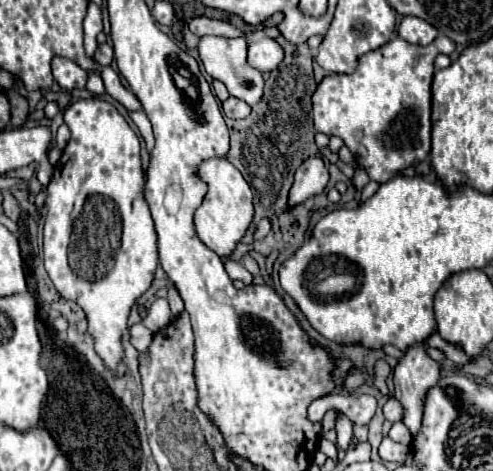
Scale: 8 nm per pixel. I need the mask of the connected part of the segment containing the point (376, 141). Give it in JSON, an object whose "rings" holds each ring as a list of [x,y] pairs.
{"rings":[[[393,35],[383,47],[359,55],[353,73],[333,73],[317,83],[311,103],[313,103],[313,125],[315,131],[325,135],[341,137],[345,147],[357,159],[357,165],[369,173],[373,181],[387,183],[399,175],[399,171],[423,161],[431,153],[431,81],[433,81],[433,61],[439,53],[453,53],[455,43],[449,37],[439,35],[429,45],[413,45],[397,35]]]}

